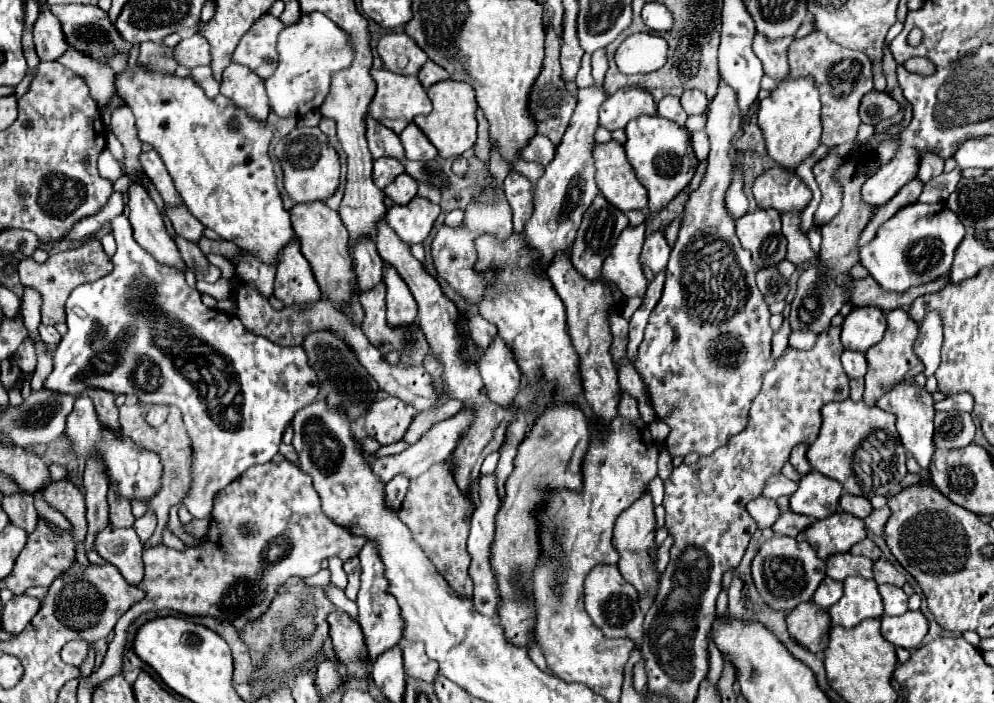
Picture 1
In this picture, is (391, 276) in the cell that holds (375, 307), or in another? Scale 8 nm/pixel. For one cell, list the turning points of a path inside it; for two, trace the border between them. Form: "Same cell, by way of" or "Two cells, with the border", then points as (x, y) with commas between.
Two cells, with the border (383, 281), (384, 285), (386, 286), (387, 322), (390, 322), (393, 326), (400, 326), (401, 324), (410, 324), (417, 320)

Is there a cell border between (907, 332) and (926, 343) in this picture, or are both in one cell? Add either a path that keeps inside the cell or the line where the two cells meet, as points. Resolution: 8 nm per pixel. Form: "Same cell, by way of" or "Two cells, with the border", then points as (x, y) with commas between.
Two cells, with the border (920, 325), (919, 335), (917, 341), (914, 343), (914, 353), (919, 357), (919, 360), (923, 363), (923, 373)

